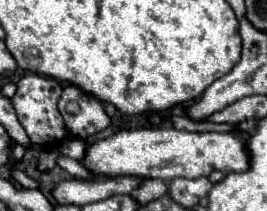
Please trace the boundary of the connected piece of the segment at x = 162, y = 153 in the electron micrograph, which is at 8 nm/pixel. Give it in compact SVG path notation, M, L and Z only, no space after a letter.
M153 127L153 129L125 129L103 141L87 147L85 159L81 161L95 175L137 175L155 179L197 179L209 177L213 169L217 171L247 171L249 151L241 139L231 133L189 133L175 127Z

